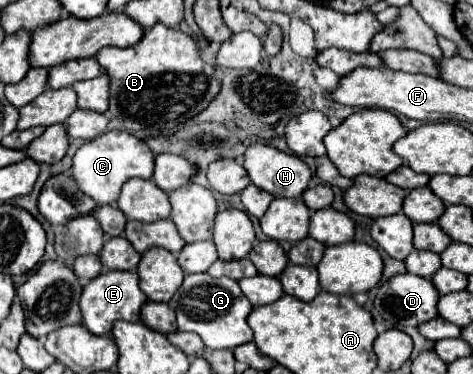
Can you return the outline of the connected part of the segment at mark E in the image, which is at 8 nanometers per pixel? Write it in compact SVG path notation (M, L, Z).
M105 270L97 278L93 278L87 286L83 286L83 294L79 300L83 312L83 326L91 330L91 334L111 334L115 320L137 322L139 310L147 302L147 296L139 288L137 272L119 272L119 270Z

